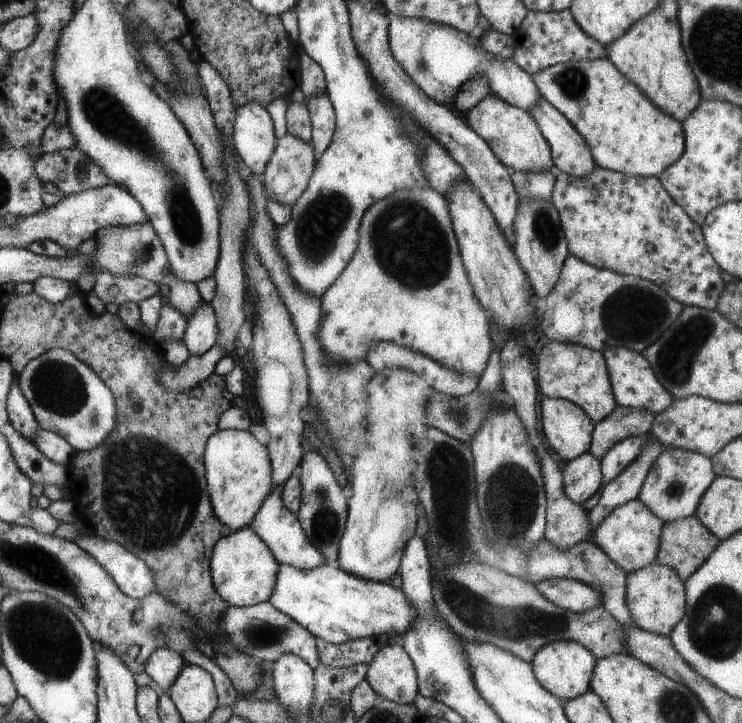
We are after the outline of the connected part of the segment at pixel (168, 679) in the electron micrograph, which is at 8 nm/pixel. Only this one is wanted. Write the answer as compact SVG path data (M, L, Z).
M159 648L149 656L145 672L153 678L153 686L159 692L165 692L171 688L171 684L175 684L177 676L183 672L183 656L167 648Z

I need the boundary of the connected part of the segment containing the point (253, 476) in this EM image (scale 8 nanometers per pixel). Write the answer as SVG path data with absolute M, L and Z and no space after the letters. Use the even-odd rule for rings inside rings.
M217 430L205 446L205 480L207 494L211 500L213 516L229 526L233 532L247 528L269 496L271 488L271 466L267 448L261 446L251 432L241 430Z

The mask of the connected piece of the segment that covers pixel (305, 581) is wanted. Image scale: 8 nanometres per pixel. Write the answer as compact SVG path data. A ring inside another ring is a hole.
M331 562L313 570L279 564L273 592L267 602L275 610L297 620L297 624L317 640L327 640L329 644L343 644L345 640L373 638L381 634L391 634L393 642L399 642L413 620L403 590L395 590L387 582L367 582L357 576L349 576Z

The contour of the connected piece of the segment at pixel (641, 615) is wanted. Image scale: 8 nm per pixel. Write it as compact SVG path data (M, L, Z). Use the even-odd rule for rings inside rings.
M653 562L641 570L627 574L625 606L635 628L657 636L669 636L685 612L685 582L677 576L673 568Z

